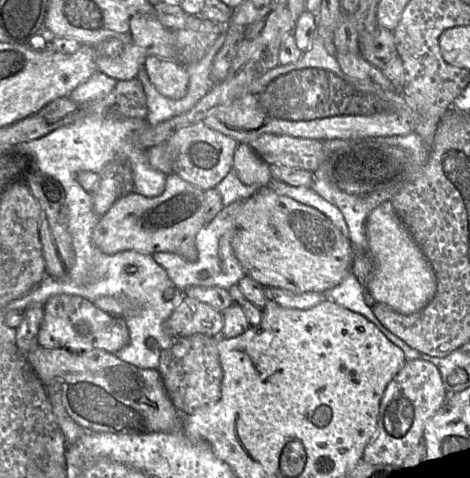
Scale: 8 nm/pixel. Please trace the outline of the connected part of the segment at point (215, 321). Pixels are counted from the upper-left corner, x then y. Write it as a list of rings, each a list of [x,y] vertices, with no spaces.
[[[185,295],[164,323],[166,333],[173,338],[189,337],[195,334],[219,337],[223,326],[221,312]]]

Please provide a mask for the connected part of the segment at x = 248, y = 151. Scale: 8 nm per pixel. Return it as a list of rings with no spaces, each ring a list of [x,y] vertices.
[[[238,143],[232,171],[244,185],[266,187],[271,181],[270,165],[251,149],[248,143]]]

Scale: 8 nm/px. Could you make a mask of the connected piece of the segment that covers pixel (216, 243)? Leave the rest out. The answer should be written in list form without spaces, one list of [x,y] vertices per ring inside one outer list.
[[[236,201],[222,210],[206,224],[195,236],[195,246],[198,252],[196,262],[188,262],[181,256],[170,252],[158,252],[153,260],[165,269],[175,288],[184,291],[188,287],[220,287],[229,290],[233,285],[246,276],[245,271],[237,260],[232,249],[231,241],[235,217],[244,201]]]

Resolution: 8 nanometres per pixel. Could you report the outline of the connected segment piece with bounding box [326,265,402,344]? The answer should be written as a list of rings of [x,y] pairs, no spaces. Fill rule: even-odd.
[[[352,265],[350,272],[345,278],[334,288],[329,291],[329,299],[337,304],[362,314],[368,320],[370,320],[385,336],[391,337],[395,342],[400,344],[402,341],[399,337],[389,331],[375,316],[372,306],[367,304],[366,298],[366,286],[359,283],[357,277],[352,271]]]

